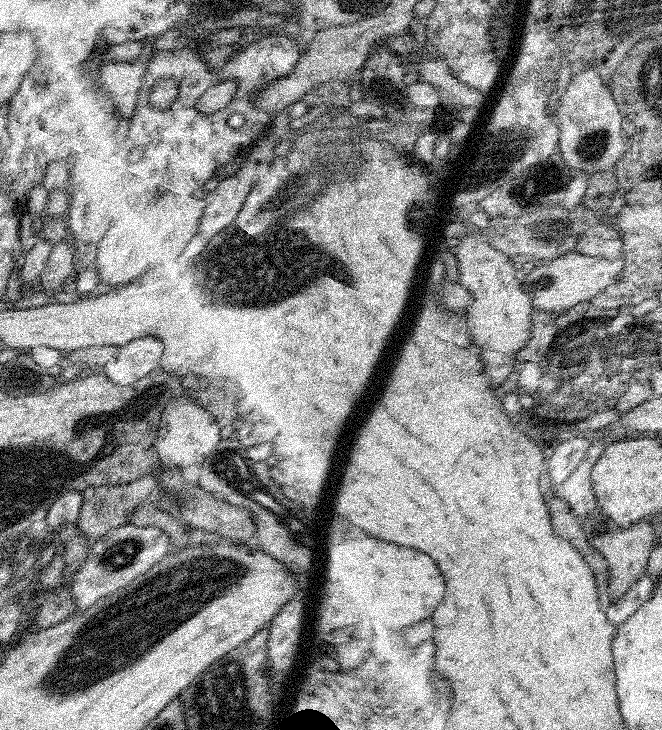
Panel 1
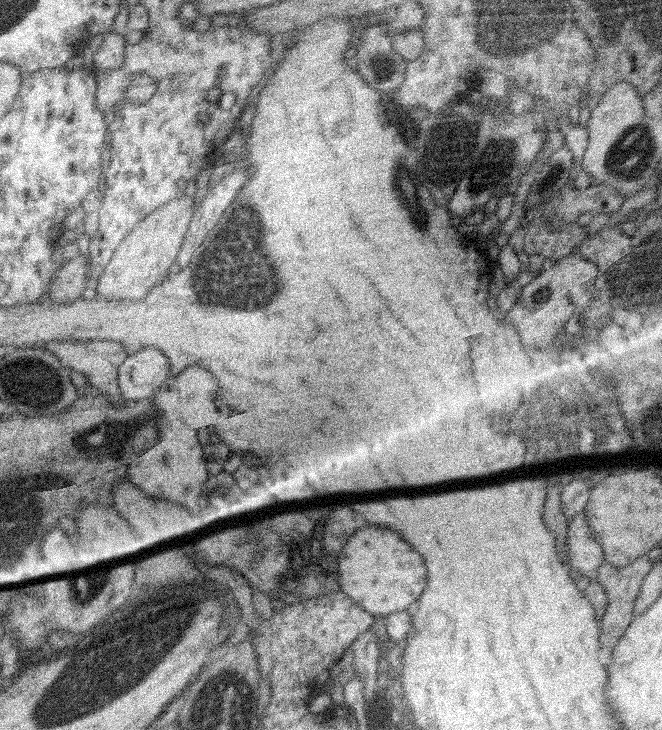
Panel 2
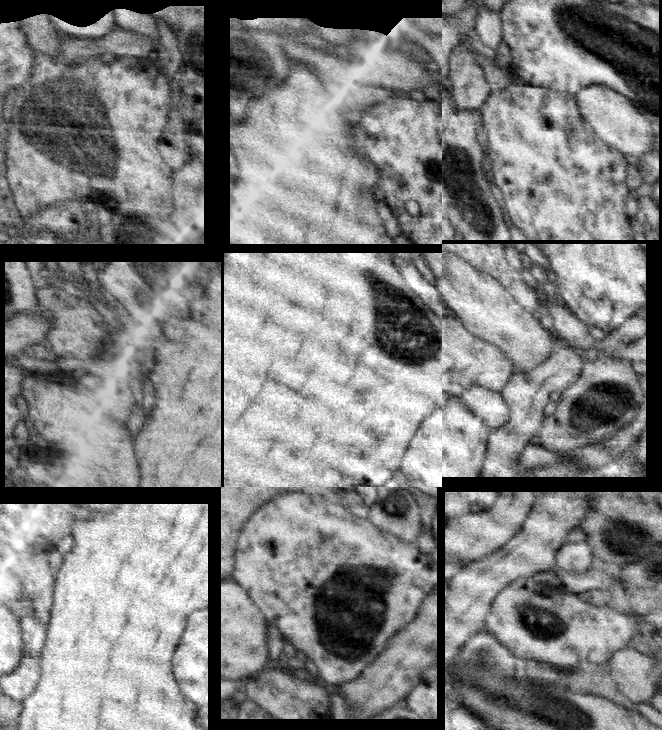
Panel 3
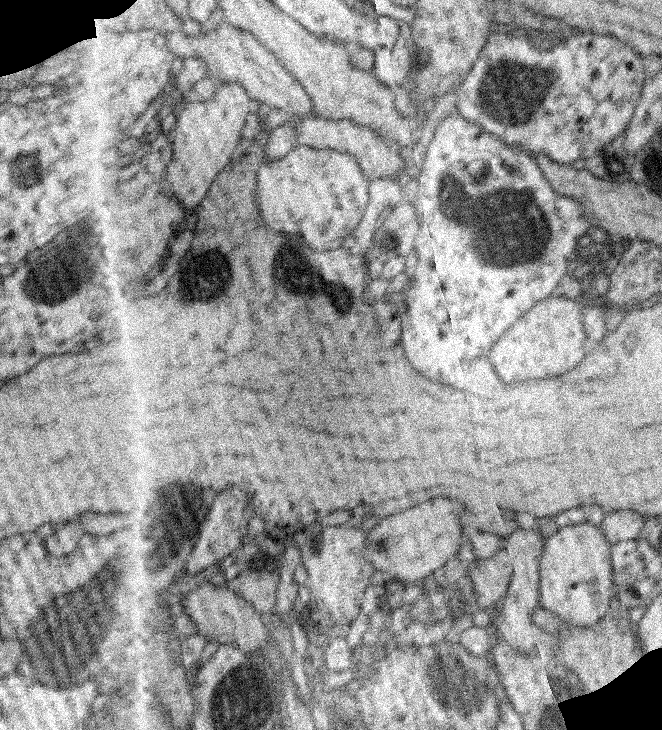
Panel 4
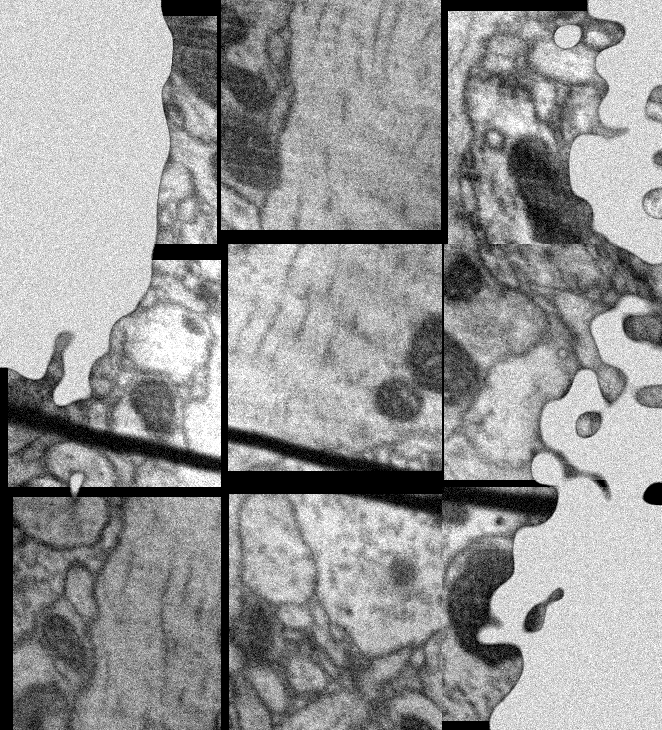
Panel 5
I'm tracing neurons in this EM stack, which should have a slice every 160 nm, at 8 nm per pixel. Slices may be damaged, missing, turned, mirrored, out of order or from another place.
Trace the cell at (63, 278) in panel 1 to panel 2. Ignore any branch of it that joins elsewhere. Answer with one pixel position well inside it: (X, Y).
(69, 281)

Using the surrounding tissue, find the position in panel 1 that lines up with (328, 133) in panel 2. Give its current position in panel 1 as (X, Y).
(353, 158)

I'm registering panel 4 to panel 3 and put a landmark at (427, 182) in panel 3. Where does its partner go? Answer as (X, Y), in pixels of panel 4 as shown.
(49, 320)

